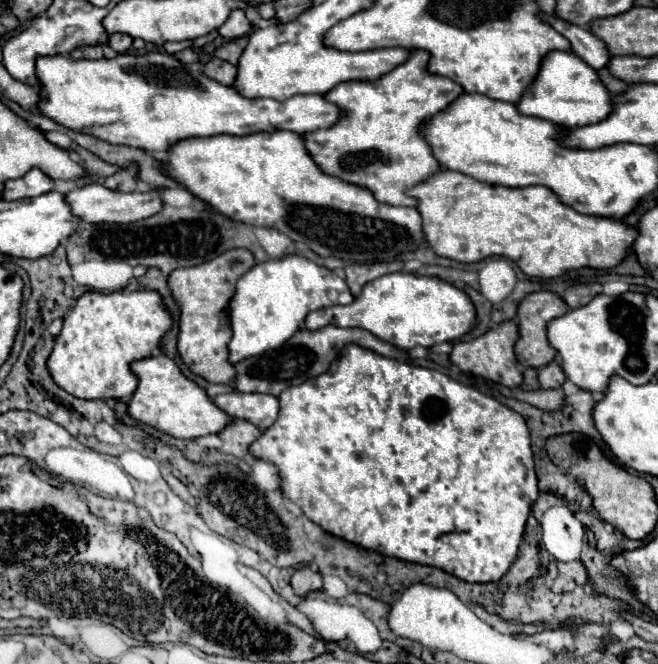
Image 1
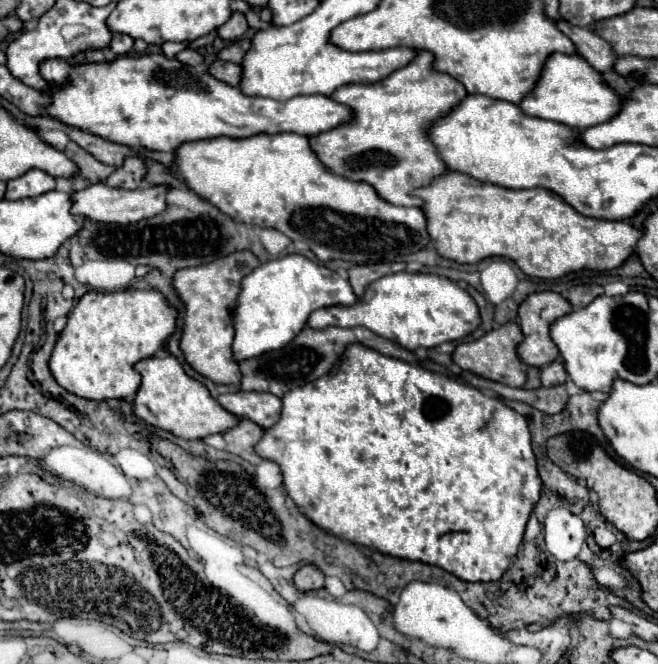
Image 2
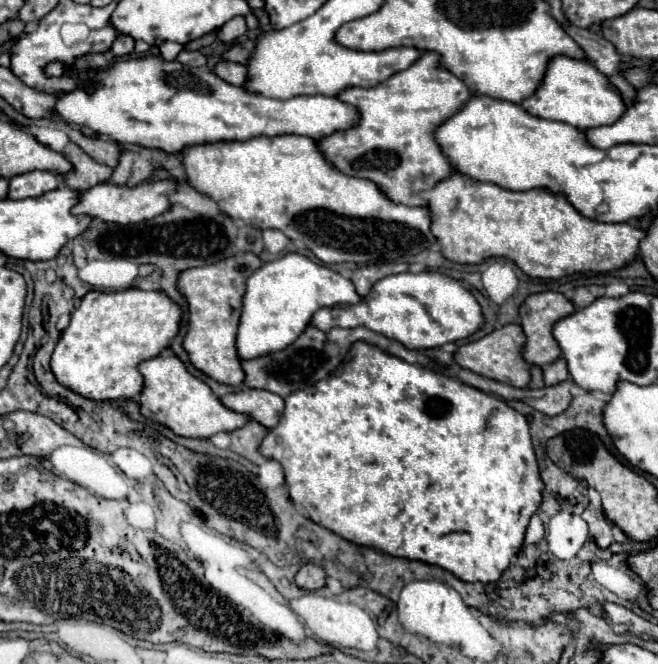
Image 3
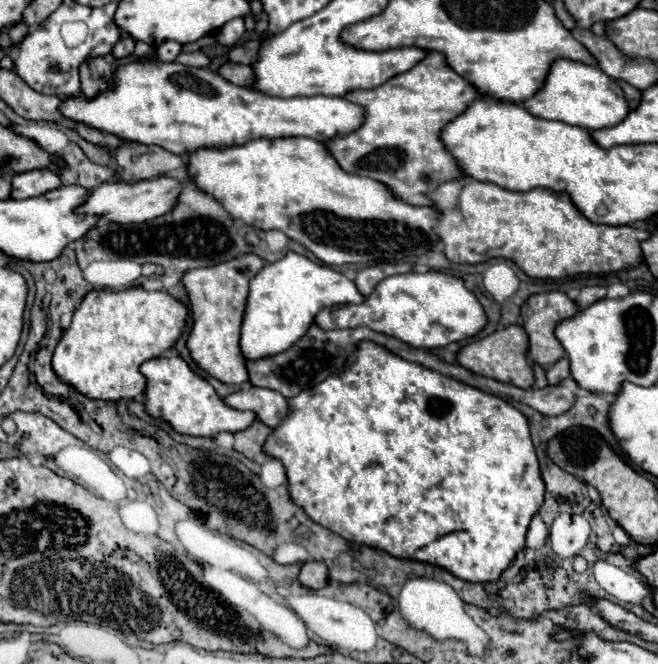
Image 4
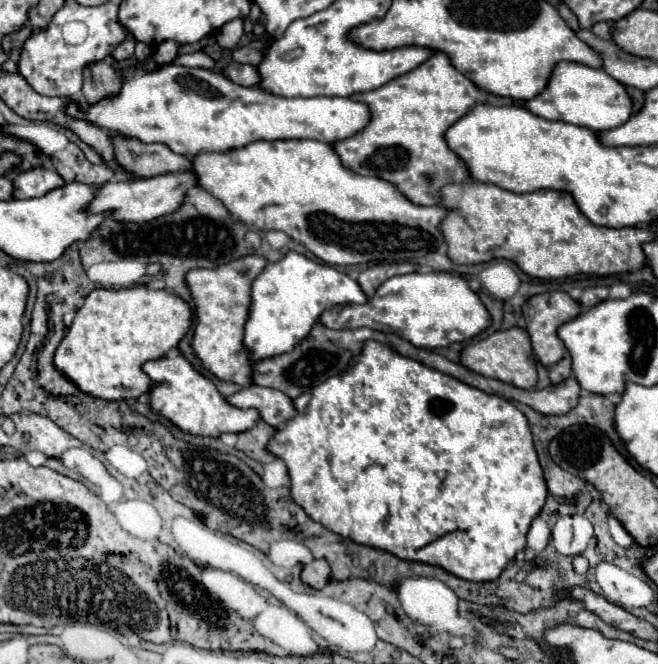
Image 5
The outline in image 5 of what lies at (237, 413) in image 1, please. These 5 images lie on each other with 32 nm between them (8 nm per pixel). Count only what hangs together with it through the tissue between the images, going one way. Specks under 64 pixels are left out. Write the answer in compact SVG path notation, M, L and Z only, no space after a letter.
M256 384L232 394L228 402L238 408L256 408L262 420L272 424L274 428L284 426L296 414L296 408L290 396L286 396L276 388L264 388Z

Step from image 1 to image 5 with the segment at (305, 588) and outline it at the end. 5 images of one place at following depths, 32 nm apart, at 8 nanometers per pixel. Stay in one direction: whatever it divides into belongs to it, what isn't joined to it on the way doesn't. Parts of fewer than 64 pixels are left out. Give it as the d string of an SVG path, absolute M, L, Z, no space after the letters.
M312 560L302 568L302 582L312 588L324 588L330 580L330 564L326 560Z

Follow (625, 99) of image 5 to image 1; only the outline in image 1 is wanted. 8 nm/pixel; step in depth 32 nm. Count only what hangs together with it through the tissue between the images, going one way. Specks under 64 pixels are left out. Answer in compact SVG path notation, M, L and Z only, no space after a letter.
M550 52L542 60L536 82L524 92L516 106L526 116L550 120L566 128L578 128L606 120L614 108L614 96L600 82L598 72L574 52Z

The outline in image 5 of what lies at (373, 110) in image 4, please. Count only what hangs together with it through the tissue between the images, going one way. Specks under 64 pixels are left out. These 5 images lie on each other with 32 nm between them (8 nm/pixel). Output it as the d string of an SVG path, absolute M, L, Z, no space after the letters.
M434 52L430 60L426 60L424 64L420 64L416 70L398 76L394 80L390 80L388 84L380 86L378 90L370 90L370 92L362 92L362 94L354 94L354 100L366 102L370 106L370 124L358 132L356 136L344 140L344 142L336 142L334 148L338 152L338 156L342 158L344 166L350 168L356 174L364 174L364 176L378 176L384 178L392 184L396 184L400 188L400 192L414 204L422 204L422 206L436 206L440 204L440 188L446 184L460 184L466 182L470 178L468 166L448 148L446 144L446 130L458 122L462 116L466 116L476 104L494 104L494 106L524 106L524 102L512 100L512 98L502 98L502 96L494 96L482 88L478 88L470 78L466 78L464 74L460 74L450 58L444 52Z

